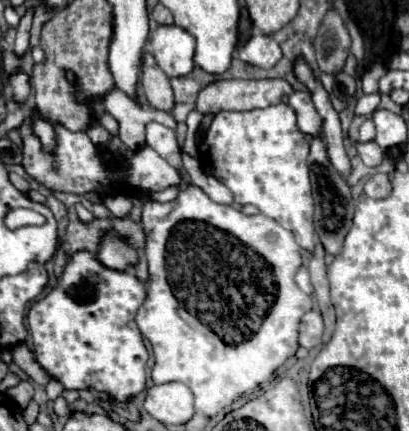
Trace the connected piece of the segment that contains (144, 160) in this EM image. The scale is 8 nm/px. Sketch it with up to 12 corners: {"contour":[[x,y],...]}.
{"contour":[[33,116],[19,128],[25,172],[51,192],[161,192],[181,176],[151,146],[111,168],[87,132]]}

